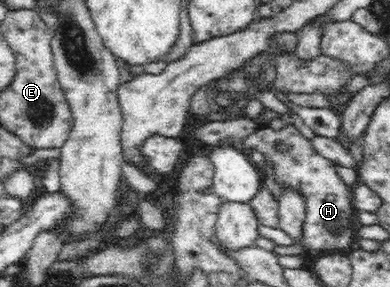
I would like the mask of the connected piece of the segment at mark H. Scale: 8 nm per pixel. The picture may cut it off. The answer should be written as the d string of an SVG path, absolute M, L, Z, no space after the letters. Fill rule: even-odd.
M293 124L279 130L265 125L249 133L243 139L243 151L251 153L253 150L261 152L271 162L273 176L281 188L291 185L306 195L308 208L300 244L315 252L347 249L357 226L357 213L352 206L351 188L339 177L335 164L319 154L312 140L305 138ZM277 144L286 149L279 149Z

